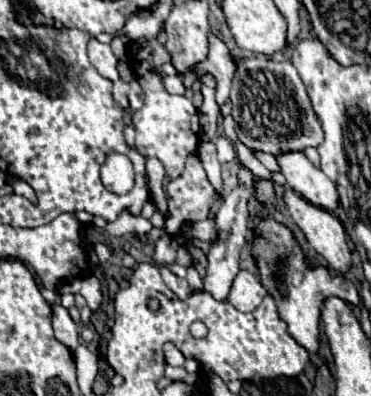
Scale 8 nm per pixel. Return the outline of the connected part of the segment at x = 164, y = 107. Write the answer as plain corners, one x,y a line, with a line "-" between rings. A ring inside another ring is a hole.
163,33
155,41
139,39
141,49
135,55
135,71
137,71
137,81
145,91
145,105
133,113
133,127
135,127
135,147
143,157
157,157
169,177
179,177
185,169
185,159
197,149
199,137
197,137
197,127
193,127
193,117
195,107
193,103
183,97
183,95
171,95
163,89
161,77
153,71
153,67
167,63
167,51
163,49

